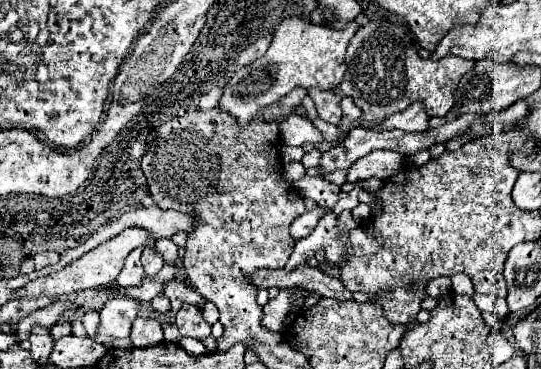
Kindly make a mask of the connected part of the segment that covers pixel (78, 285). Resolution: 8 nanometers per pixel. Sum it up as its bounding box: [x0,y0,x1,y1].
[17,227,151,297]

